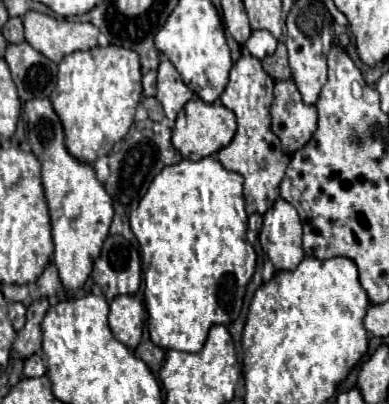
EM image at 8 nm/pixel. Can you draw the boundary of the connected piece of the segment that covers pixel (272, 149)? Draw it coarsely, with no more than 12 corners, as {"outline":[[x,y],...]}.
{"outline":[[254,56],[230,70],[222,104],[238,130],[218,152],[266,214],[290,156],[272,132],[274,80]]}

